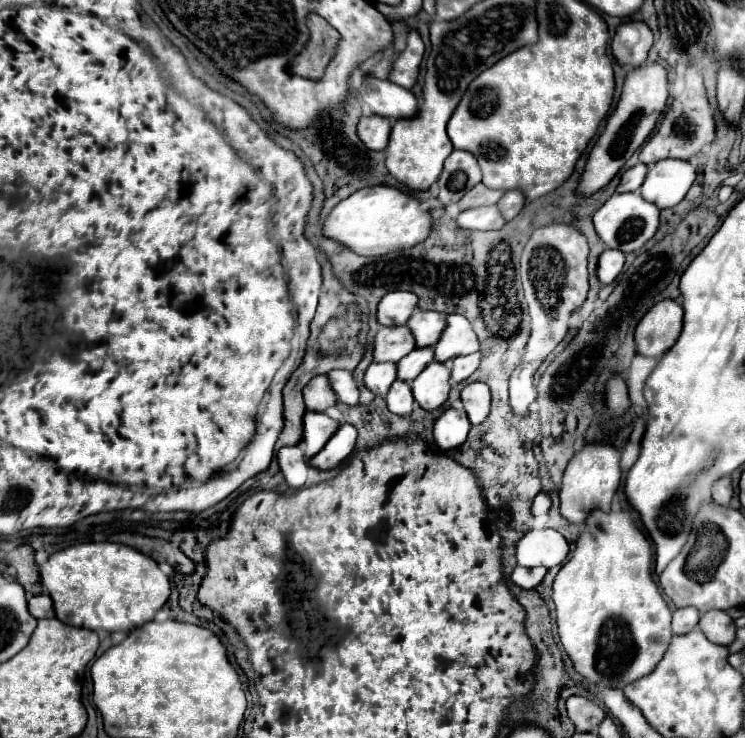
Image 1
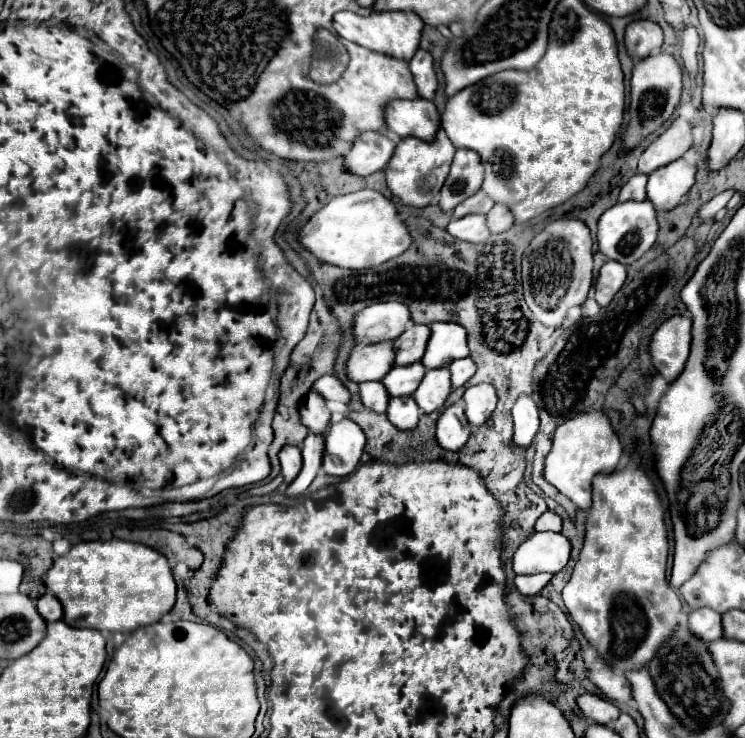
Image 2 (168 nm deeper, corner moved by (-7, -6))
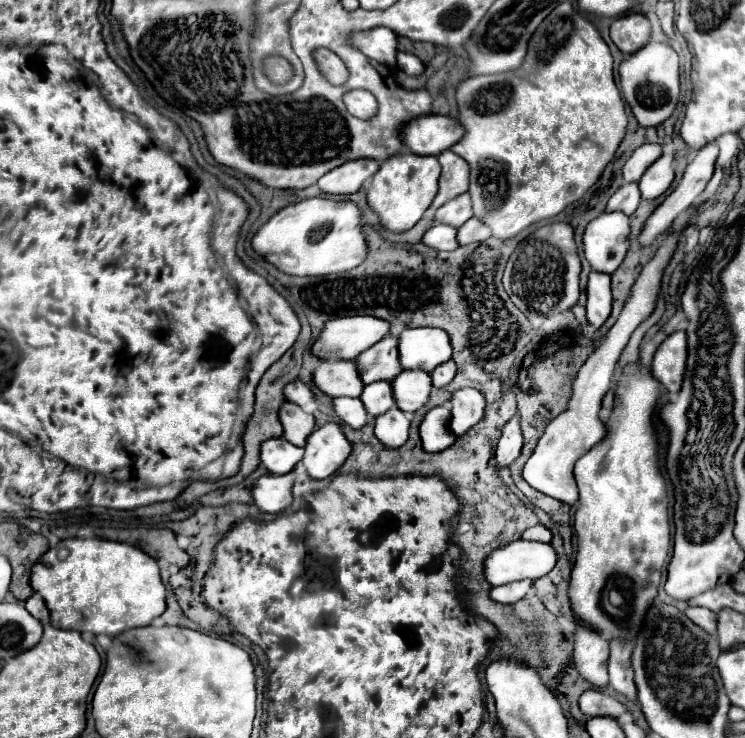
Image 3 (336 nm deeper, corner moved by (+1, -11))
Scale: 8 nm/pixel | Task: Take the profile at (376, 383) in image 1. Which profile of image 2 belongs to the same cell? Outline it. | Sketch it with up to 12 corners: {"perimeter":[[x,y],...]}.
{"perimeter":[[380,381],[360,383],[364,407],[386,413],[390,397]]}

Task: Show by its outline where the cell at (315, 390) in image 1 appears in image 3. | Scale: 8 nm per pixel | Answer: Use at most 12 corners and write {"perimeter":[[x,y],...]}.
{"perimeter":[[284,402],[280,422],[284,438],[304,446],[314,430],[314,416],[298,404]]}

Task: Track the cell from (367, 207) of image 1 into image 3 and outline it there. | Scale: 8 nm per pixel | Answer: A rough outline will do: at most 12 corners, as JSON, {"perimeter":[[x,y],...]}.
{"perimeter":[[350,200],[282,208],[252,246],[292,276],[340,274],[368,258]]}

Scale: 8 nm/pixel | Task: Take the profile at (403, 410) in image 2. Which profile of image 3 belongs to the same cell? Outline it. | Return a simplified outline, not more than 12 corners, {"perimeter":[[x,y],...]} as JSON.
{"perimeter":[[396,406],[376,416],[376,436],[388,448],[408,440],[410,418]]}

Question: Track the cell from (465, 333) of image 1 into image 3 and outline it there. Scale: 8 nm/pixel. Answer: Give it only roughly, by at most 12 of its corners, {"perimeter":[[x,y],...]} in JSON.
{"perimeter":[[440,328],[400,334],[400,364],[432,372],[452,358]]}

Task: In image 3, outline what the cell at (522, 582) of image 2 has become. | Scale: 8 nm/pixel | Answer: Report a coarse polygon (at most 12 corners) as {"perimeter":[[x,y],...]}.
{"perimeter":[[532,580],[504,584],[490,590],[490,598],[500,604],[522,600]]}

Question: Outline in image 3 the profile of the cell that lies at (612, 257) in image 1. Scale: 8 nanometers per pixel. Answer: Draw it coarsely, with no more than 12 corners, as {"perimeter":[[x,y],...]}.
{"perimeter":[[590,272],[588,322],[600,328],[610,316],[610,274]]}

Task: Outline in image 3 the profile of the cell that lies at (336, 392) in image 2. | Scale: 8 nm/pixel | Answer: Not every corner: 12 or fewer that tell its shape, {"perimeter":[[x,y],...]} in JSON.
{"perimeter":[[302,380],[288,384],[284,396],[305,412],[316,405],[312,390]]}

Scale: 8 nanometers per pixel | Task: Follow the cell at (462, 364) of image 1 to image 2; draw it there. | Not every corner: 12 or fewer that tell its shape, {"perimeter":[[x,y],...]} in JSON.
{"perimeter":[[470,357],[452,361],[452,387],[458,389],[476,373]]}

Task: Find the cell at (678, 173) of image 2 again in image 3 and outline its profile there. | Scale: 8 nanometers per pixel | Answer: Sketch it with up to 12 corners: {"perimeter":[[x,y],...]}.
{"perimeter":[[666,150],[638,182],[642,200],[656,200],[674,182]]}

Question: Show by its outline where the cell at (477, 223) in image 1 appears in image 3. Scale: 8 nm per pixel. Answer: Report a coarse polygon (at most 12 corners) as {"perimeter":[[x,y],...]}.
{"perimeter":[[434,224],[422,242],[436,250],[456,250],[456,228]]}

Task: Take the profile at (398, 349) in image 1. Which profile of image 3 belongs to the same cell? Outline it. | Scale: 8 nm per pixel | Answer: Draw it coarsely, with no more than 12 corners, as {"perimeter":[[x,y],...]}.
{"perimeter":[[320,360],[314,384],[332,398],[360,396],[354,360]]}

